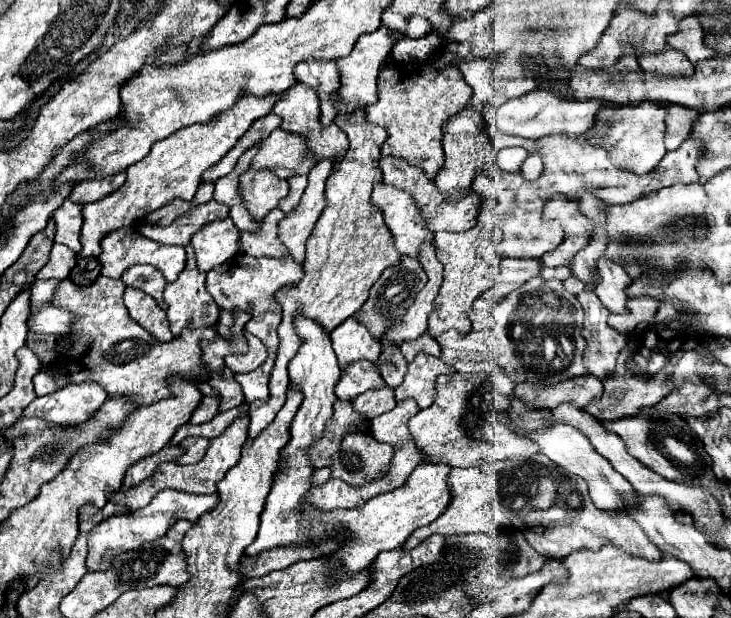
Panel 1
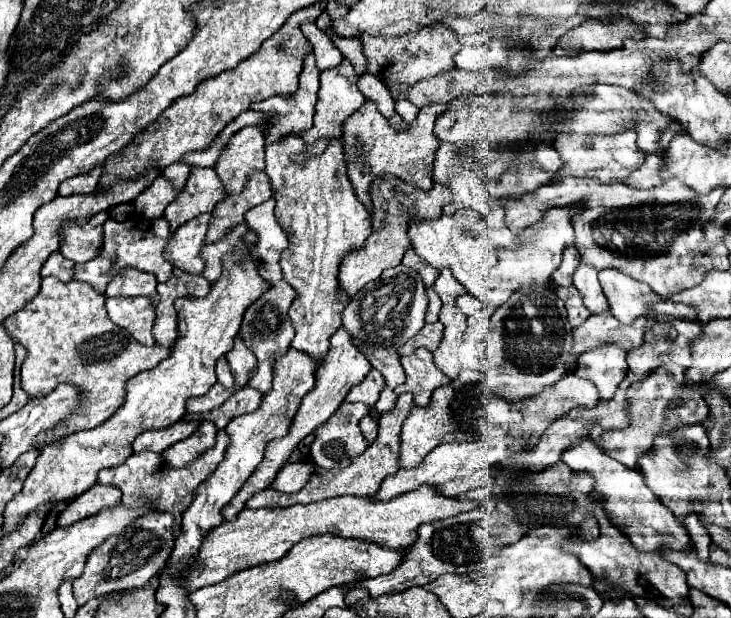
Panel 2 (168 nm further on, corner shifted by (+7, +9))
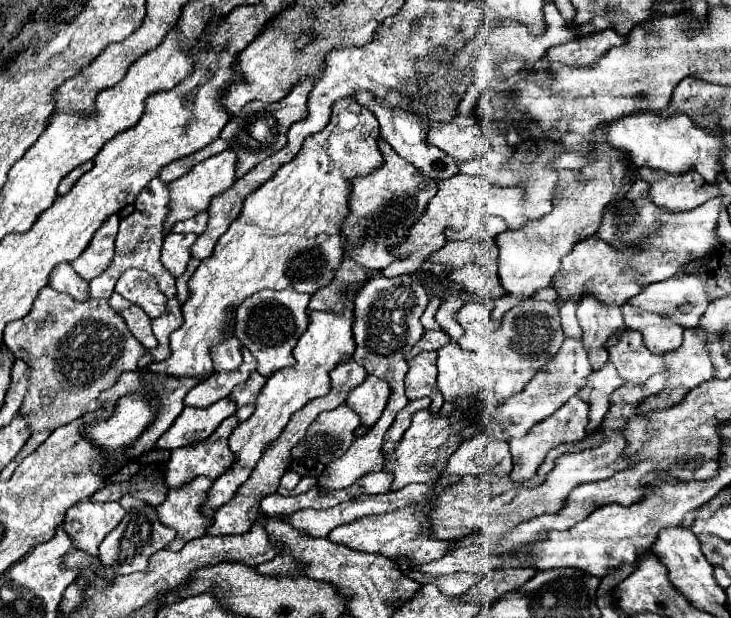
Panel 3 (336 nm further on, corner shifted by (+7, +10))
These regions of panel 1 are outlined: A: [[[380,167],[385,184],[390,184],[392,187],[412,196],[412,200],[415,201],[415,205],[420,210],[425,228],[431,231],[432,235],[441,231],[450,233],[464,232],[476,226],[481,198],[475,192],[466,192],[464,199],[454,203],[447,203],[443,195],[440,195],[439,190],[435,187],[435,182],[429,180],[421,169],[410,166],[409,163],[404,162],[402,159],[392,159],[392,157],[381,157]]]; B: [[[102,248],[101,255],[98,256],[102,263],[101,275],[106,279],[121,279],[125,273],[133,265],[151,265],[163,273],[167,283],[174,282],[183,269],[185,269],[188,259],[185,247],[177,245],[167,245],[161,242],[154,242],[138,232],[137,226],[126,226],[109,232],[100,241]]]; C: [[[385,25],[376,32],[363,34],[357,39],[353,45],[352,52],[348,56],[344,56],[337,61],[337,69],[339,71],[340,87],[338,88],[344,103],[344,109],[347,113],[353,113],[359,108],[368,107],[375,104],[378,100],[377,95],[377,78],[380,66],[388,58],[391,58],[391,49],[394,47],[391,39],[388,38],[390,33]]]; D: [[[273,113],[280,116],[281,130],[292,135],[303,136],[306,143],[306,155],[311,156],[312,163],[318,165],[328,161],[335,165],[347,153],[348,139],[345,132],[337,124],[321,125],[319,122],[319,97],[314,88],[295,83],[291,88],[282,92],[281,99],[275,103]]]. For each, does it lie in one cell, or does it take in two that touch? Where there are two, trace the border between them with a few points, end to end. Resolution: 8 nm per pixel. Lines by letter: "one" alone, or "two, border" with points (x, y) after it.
A: one
B: one
C: one
D: one

